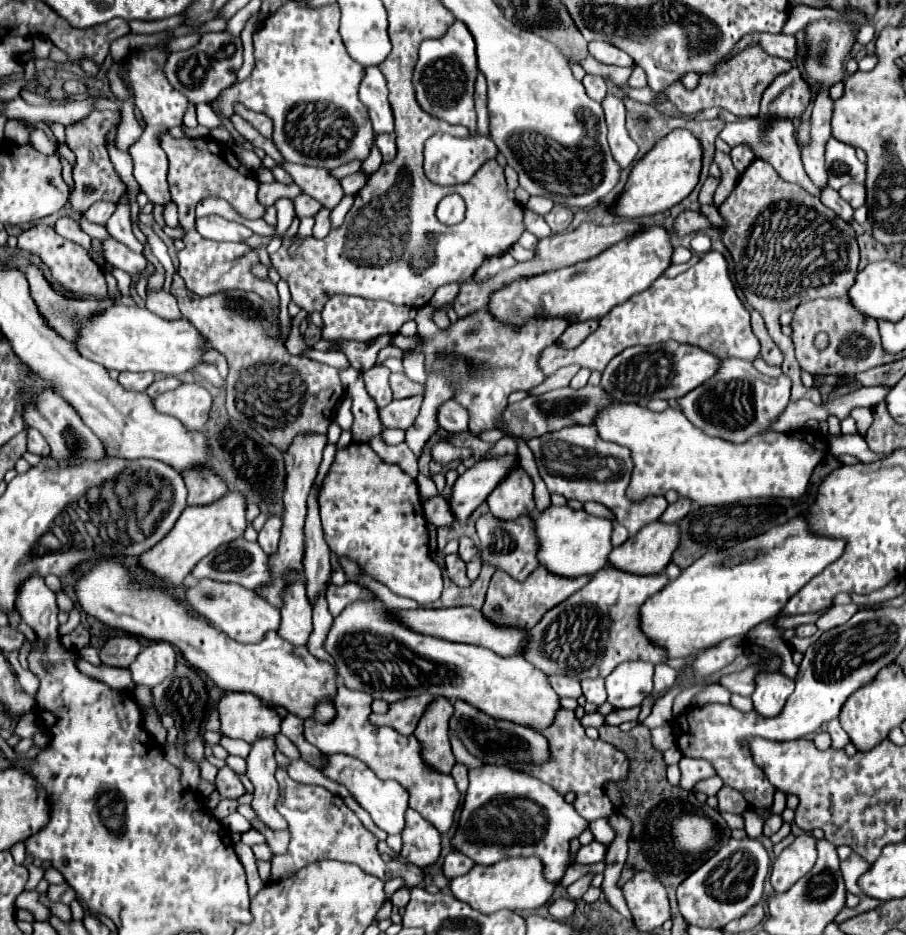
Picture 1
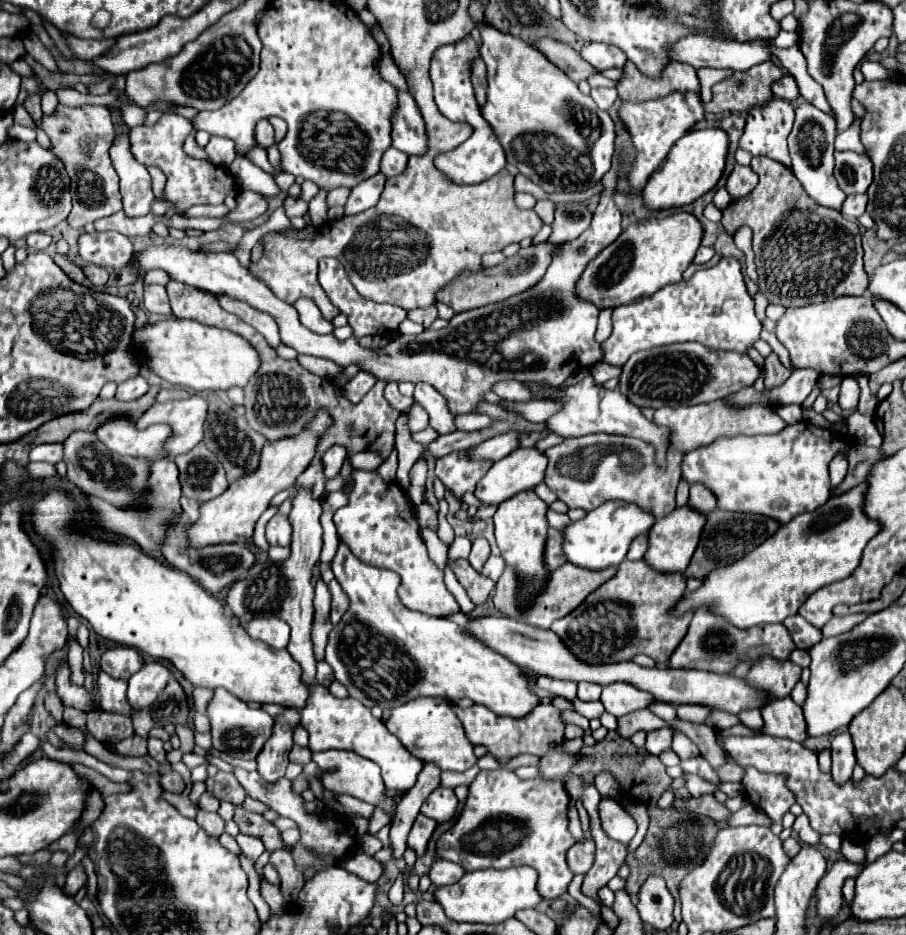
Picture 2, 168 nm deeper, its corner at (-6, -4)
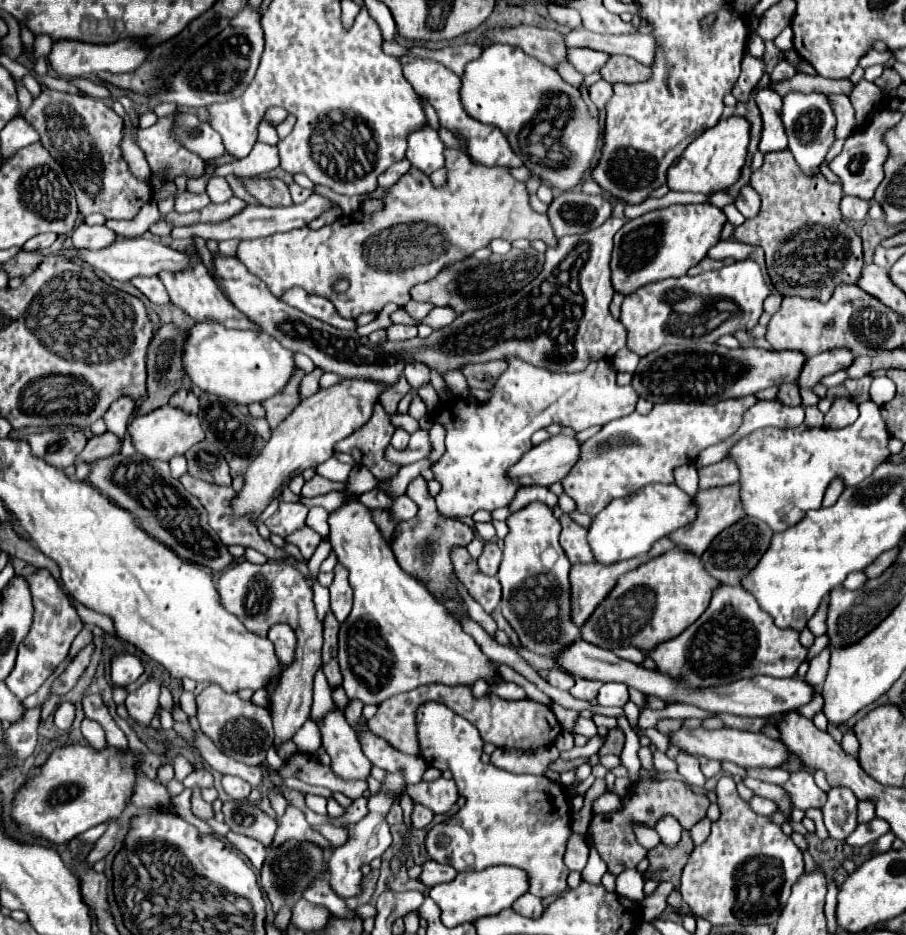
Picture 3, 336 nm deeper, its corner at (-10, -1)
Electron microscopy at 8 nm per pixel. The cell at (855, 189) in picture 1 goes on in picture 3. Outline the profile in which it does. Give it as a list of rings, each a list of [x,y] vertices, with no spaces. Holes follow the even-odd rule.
[[[843,197],[841,199],[841,215],[845,221],[863,221],[867,217],[869,203],[859,197]]]

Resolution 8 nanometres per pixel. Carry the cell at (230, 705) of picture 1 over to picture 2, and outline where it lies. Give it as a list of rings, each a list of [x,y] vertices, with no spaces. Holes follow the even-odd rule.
[[[219,688],[215,690],[215,696],[207,708],[207,716],[211,722],[211,736],[213,736],[213,748],[231,752],[233,756],[255,760],[261,752],[263,744],[271,738],[275,720],[263,710],[263,708],[251,708],[247,702],[239,700],[231,692]]]

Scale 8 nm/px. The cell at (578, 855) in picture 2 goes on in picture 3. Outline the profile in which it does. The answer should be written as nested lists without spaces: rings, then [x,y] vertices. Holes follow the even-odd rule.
[[[571,831],[563,855],[565,865],[569,867],[569,871],[583,871],[587,865],[587,857],[589,857],[589,847],[585,845],[585,835]]]

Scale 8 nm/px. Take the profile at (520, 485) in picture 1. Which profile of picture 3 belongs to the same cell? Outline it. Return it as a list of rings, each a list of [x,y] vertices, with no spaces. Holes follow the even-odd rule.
[[[537,501],[513,513],[507,519],[507,525],[509,525],[509,535],[505,537],[503,561],[497,573],[497,579],[503,589],[503,597],[501,597],[503,617],[519,635],[523,649],[533,651],[537,655],[557,657],[563,649],[567,649],[571,643],[575,643],[581,637],[581,629],[571,619],[571,583],[569,583],[571,563],[559,545],[561,525],[553,517],[553,511],[545,503],[537,503]]]

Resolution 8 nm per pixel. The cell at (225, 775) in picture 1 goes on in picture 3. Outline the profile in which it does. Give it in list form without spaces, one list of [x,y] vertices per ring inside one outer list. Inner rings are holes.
[[[225,775],[223,777],[223,789],[235,801],[243,801],[251,793],[251,785],[247,781],[243,781],[239,777],[231,777],[231,775]]]

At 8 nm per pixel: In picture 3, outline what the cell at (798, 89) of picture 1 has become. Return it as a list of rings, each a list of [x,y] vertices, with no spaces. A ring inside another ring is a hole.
[[[781,59],[781,61],[775,65],[775,69],[773,69],[773,73],[771,73],[771,79],[773,79],[773,81],[781,81],[781,79],[789,79],[789,77],[793,77],[795,73],[797,73],[795,67],[793,67],[789,61]]]

